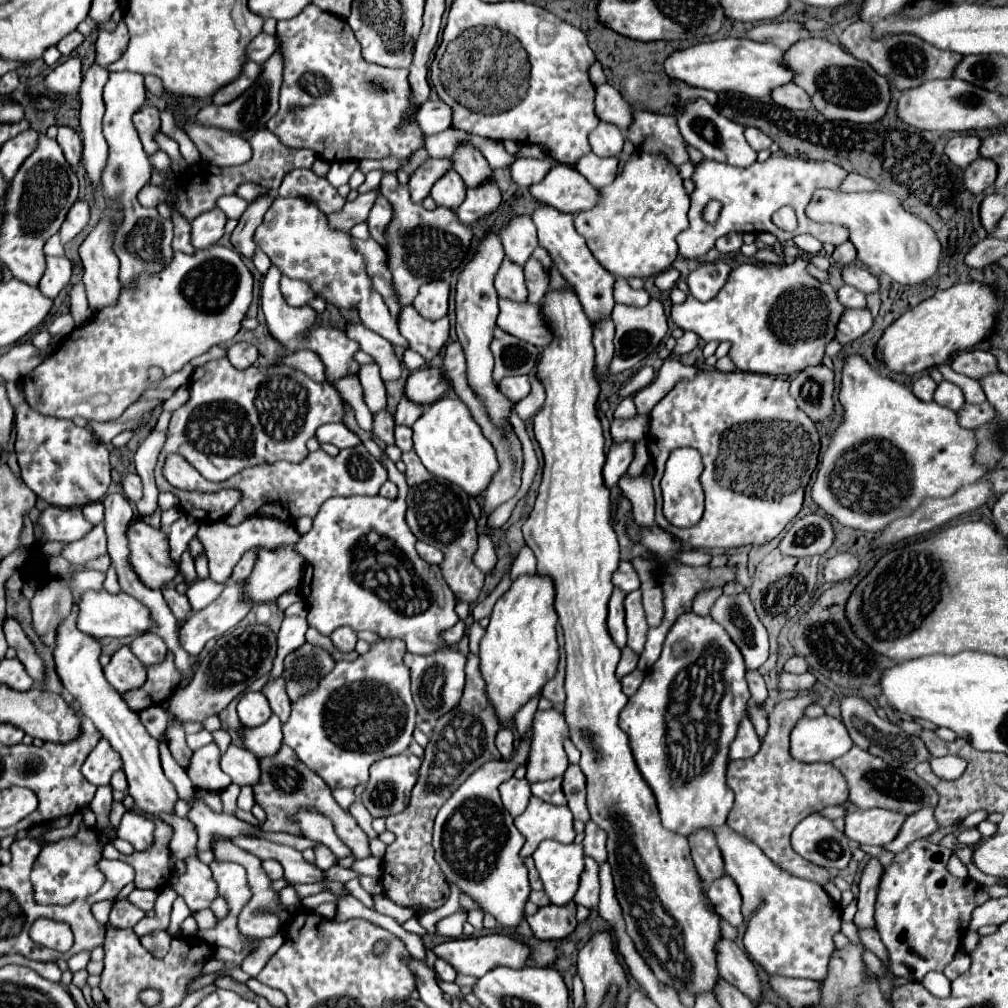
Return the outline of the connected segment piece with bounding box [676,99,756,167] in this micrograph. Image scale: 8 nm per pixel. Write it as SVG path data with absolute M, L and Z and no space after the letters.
M696 99L696 101L686 103L676 113L676 119L678 119L678 129L680 129L682 137L692 147L696 147L706 159L716 159L716 161L730 163L736 167L750 167L752 163L756 163L756 151L744 139L744 127L726 119L724 115L720 115L708 101Z

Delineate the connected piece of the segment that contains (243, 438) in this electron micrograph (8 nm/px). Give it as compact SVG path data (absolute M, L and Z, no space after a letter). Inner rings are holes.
M228 359L208 361L206 365L194 369L188 383L188 391L190 391L190 399L178 411L172 413L172 419L166 431L166 443L156 463L156 485L158 485L158 491L172 491L180 499L180 507L192 517L196 517L200 523L212 523L212 521L224 519L224 515L228 515L228 511L232 511L232 507L240 501L240 491L210 495L210 493L182 493L174 489L162 475L162 465L168 453L184 455L206 479L228 479L236 475L238 471L242 471L244 467L276 463L276 461L292 461L292 463L304 461L308 455L306 441L314 437L316 429L324 423L342 421L344 417L344 399L330 383L314 383L302 371L296 371L284 365L272 365L272 367L252 365L246 371L238 371L230 365ZM282 383L284 383L284 401L278 399Z

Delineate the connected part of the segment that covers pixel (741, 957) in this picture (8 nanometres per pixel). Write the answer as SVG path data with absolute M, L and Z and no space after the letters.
M720 937L716 943L716 963L720 977L728 979L734 987L744 991L752 1001L758 1001L762 997L762 987L758 973L748 959L748 955L730 939Z

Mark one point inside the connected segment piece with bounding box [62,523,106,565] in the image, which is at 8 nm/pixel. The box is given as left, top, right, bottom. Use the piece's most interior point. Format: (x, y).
(94, 543)

